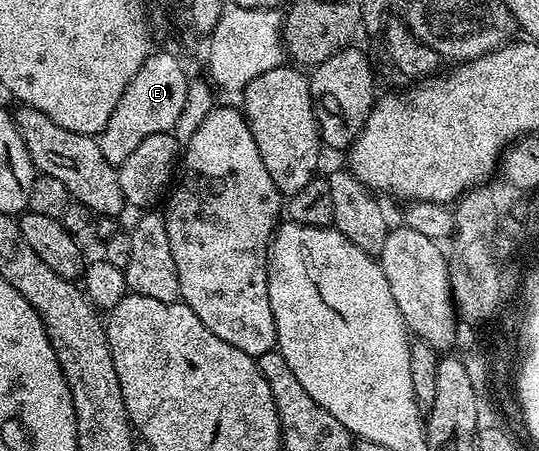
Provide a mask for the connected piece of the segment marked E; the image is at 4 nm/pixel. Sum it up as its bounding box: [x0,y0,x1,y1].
[96,52,191,163]

